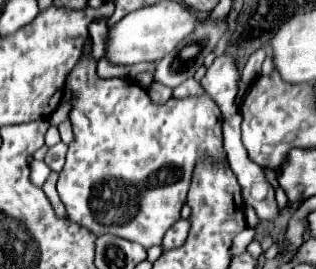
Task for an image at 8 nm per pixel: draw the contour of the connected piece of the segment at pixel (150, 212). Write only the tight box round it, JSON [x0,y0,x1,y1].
[57,37,225,249]

